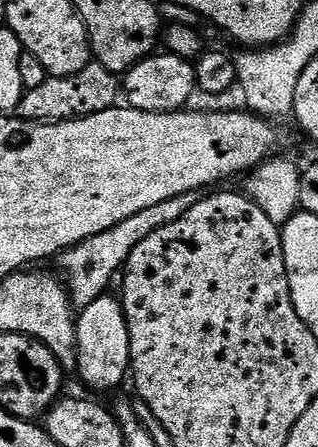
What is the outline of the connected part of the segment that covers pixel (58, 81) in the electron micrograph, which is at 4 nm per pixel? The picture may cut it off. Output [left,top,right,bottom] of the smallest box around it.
[16,60,119,122]

